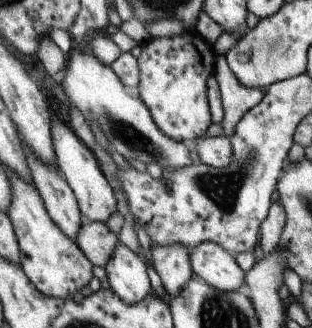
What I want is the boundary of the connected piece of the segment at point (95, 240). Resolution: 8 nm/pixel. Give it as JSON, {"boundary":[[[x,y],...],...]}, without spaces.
{"boundary":[[[82,220],[75,234],[75,245],[91,265],[104,266],[113,253],[118,236],[105,223]]]}

